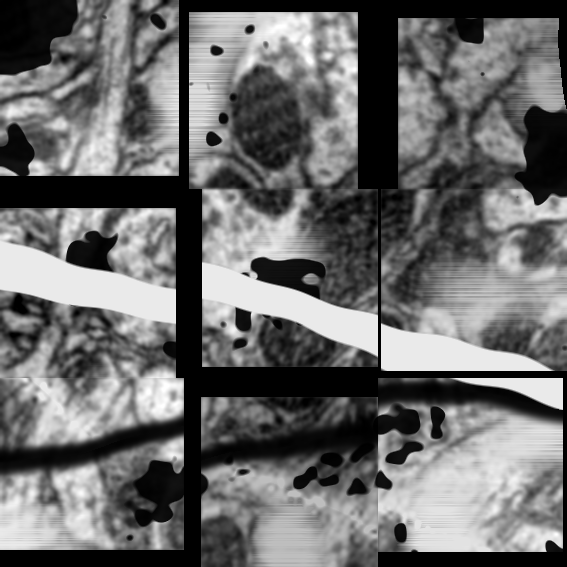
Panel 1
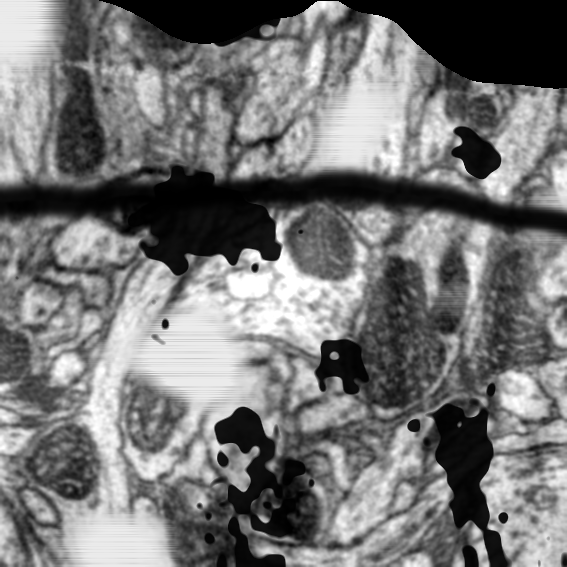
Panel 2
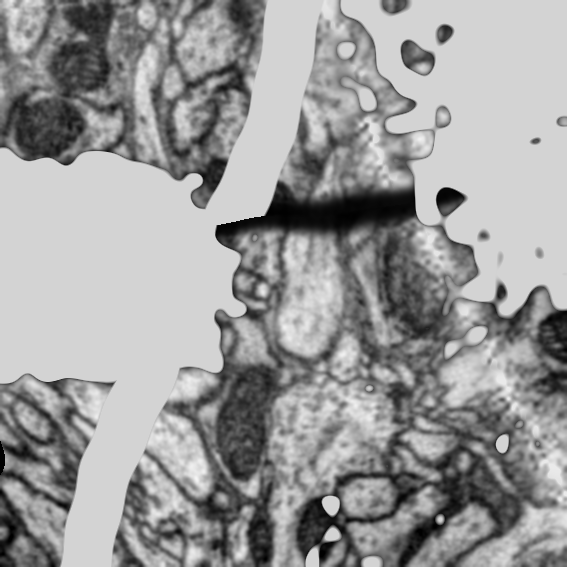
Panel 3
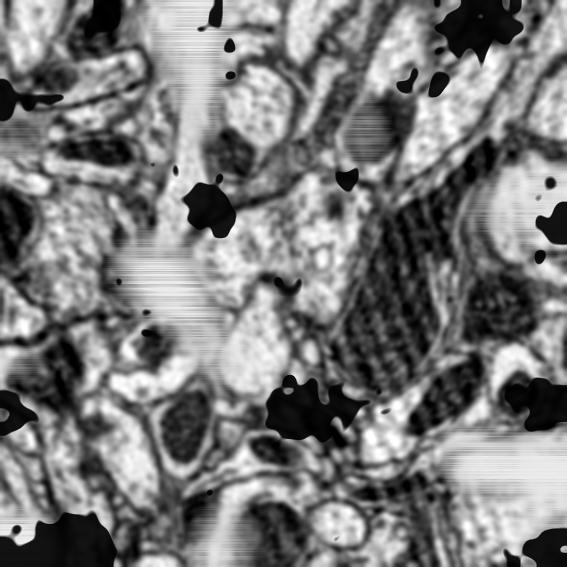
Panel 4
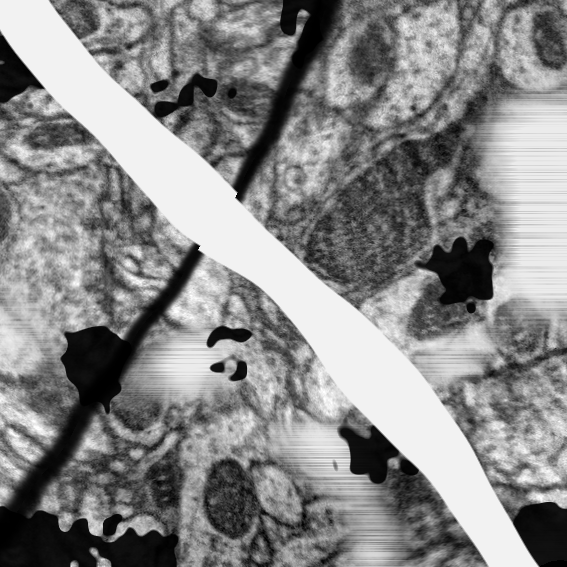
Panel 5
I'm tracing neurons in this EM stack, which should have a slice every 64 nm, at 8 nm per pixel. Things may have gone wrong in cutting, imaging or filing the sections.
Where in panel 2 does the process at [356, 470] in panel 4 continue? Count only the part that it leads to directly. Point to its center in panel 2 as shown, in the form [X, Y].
[407, 496]

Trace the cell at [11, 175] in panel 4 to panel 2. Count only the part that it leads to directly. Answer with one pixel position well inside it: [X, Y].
[34, 304]

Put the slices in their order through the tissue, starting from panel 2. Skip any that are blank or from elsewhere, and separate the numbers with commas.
2, 1, 4, 5, 3

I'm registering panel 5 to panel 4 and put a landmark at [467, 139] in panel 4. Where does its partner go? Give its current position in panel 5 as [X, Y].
[455, 89]

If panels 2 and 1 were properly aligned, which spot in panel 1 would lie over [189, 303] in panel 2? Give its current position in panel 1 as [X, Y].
[119, 264]

